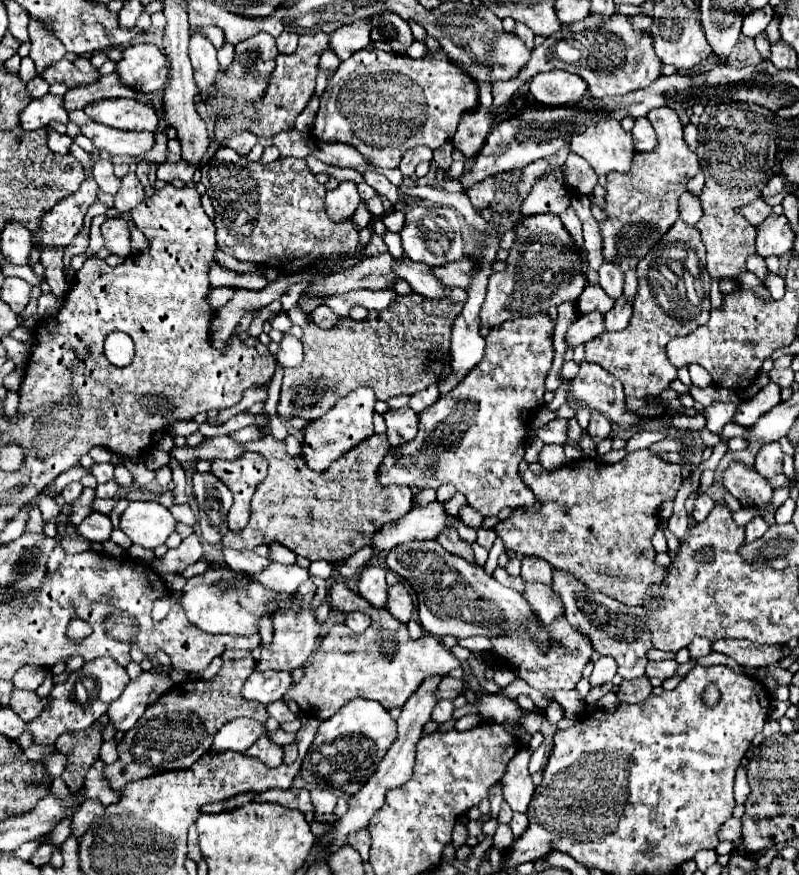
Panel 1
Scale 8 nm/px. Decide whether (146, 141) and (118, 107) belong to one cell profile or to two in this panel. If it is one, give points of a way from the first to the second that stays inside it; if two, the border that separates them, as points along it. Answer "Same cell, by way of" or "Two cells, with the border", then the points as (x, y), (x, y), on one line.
Two cells, with the border (93, 121), (117, 130), (151, 131), (155, 133)

